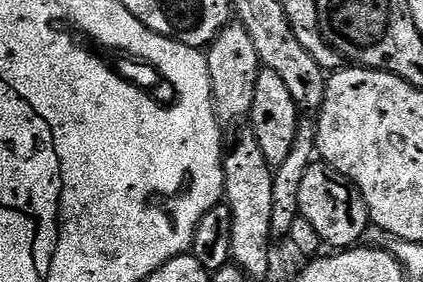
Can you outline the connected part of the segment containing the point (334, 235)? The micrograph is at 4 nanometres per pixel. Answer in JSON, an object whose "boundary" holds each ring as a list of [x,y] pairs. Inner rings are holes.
{"boundary":[[[314,164],[307,168],[303,176],[303,184],[299,184],[299,214],[300,217],[315,228],[315,232],[321,237],[322,243],[329,248],[353,248],[365,234],[365,229],[370,229],[369,209],[363,200],[363,196],[358,192],[357,187],[342,178],[332,166],[324,164]]]}

